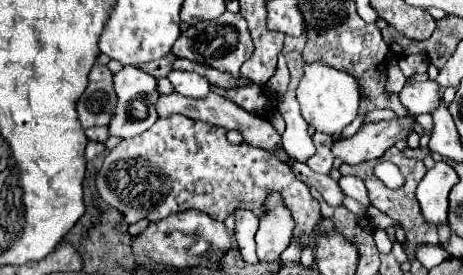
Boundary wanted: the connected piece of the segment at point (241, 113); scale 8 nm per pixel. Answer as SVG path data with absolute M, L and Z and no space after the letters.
M173 92L173 94L167 94L167 96L161 96L159 98L159 102L157 102L157 114L163 116L163 118L167 118L171 114L183 114L183 116L187 116L191 120L209 122L209 124L221 126L225 130L239 130L247 144L257 146L257 148L263 148L263 150L267 150L273 156L279 150L283 150L281 136L279 136L279 132L273 128L273 124L267 118L261 118L261 116L257 116L253 112L247 112L241 106L237 106L235 102L231 102L231 100L227 100L225 96L219 96L219 94L209 94L207 98L195 100L195 98L187 98L187 96L181 96L181 94Z

